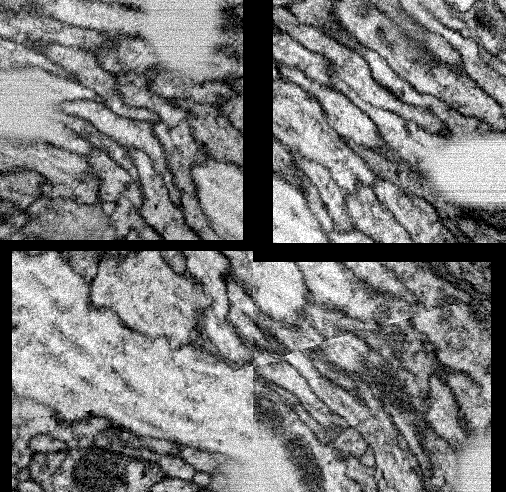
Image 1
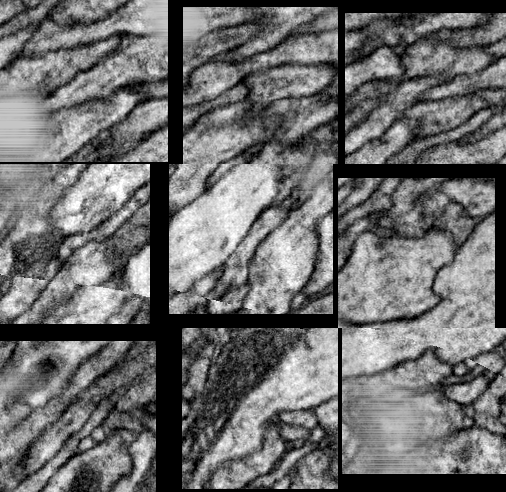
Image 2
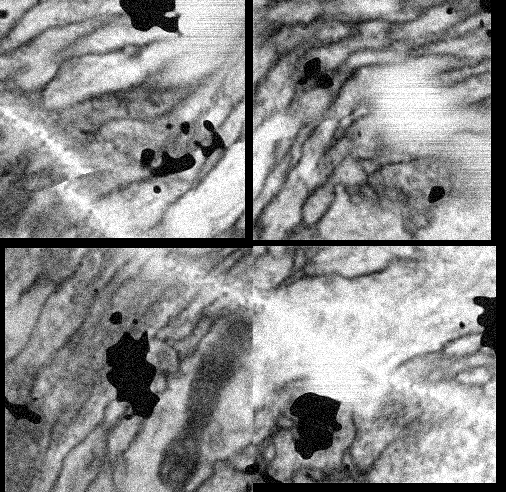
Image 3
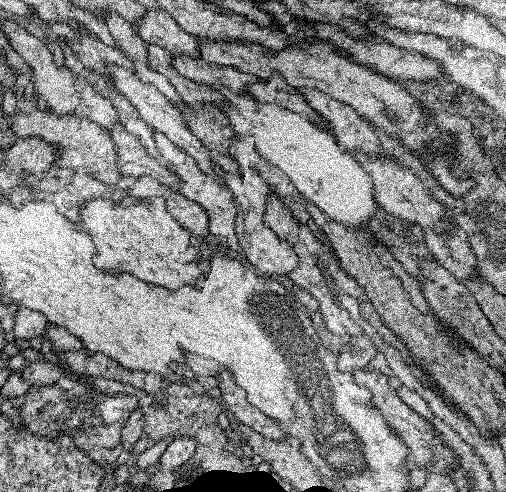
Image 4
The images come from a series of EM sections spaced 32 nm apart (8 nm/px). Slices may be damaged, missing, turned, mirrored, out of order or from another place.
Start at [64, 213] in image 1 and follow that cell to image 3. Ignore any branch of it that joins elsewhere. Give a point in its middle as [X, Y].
[417, 181]

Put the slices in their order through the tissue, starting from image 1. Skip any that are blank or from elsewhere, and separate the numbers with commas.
1, 3, 4, 2

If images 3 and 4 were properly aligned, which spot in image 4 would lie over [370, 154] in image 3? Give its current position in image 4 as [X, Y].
[118, 170]

